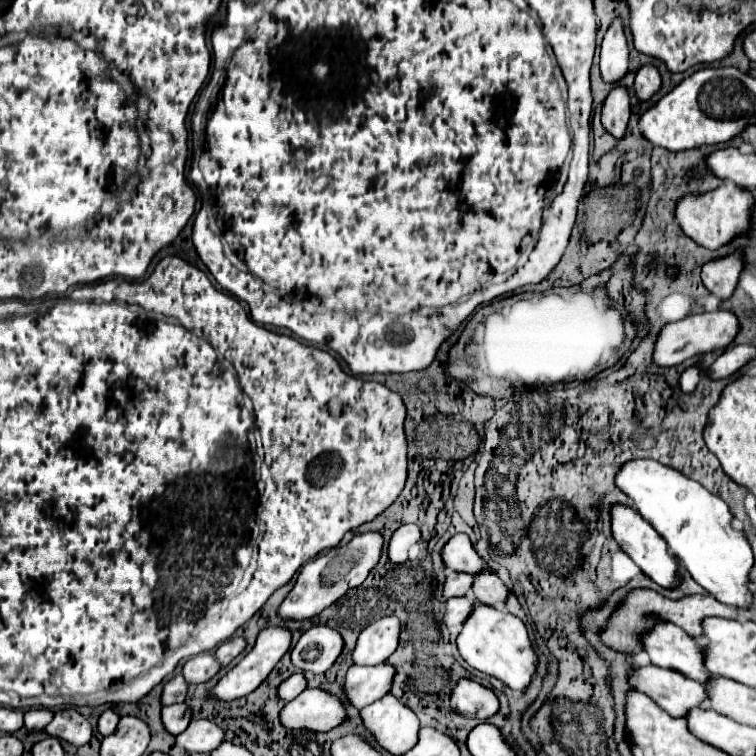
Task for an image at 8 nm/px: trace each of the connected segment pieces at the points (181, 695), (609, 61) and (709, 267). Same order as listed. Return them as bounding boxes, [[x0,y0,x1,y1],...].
[[161,674,187,706],[601,18,629,82],[701,250,745,300]]

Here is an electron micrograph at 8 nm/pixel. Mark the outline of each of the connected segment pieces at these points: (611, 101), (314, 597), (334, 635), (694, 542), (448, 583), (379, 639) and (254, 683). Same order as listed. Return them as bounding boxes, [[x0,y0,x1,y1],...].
[[601,84,631,140],[277,532,383,622],[291,626,343,674],[615,460,753,606],[443,572,473,598],[353,616,399,666],[207,628,291,702]]

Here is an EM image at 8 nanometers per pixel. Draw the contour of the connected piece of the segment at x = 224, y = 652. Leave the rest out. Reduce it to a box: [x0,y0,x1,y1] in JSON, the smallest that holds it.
[215,638,245,666]

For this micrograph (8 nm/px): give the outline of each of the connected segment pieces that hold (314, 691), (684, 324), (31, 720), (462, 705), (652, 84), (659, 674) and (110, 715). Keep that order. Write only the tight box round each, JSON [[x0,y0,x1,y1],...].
[[281,688,343,732],[651,310,739,366],[25,708,53,730],[451,678,499,720],[635,64,661,100],[629,664,709,718],[97,710,119,736]]

